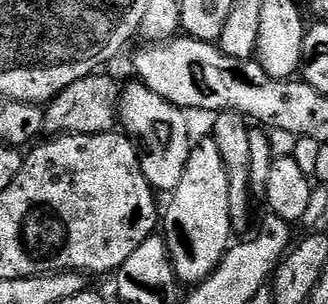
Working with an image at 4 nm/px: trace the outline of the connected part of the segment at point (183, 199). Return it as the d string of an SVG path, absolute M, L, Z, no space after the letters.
M205 138L201 144L200 141L193 143L178 186L171 192L169 200L172 201L168 209L162 212L162 235L168 243L176 279L184 286L201 284L219 266L234 240L230 218L230 178L215 140Z

